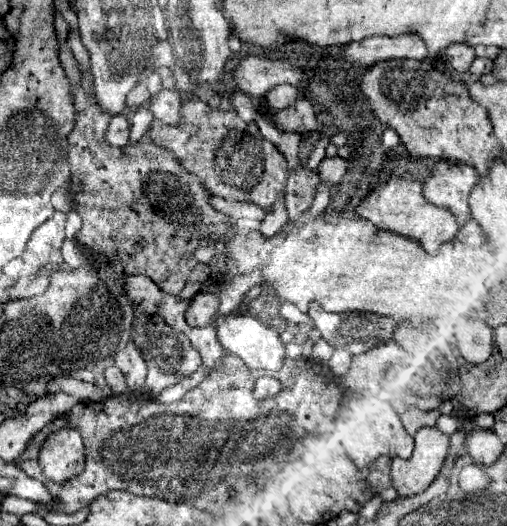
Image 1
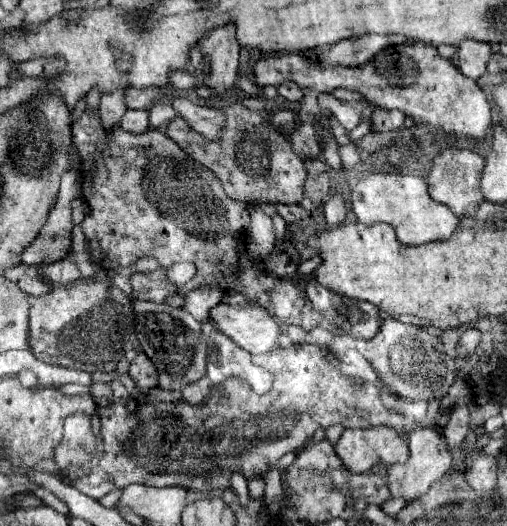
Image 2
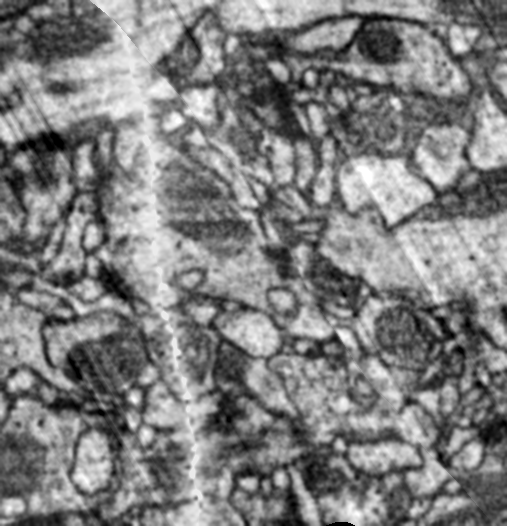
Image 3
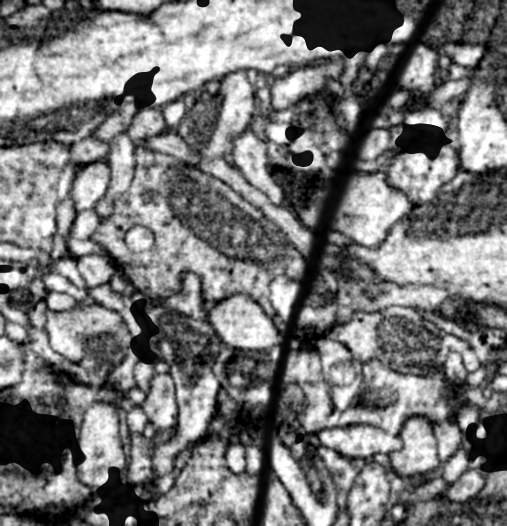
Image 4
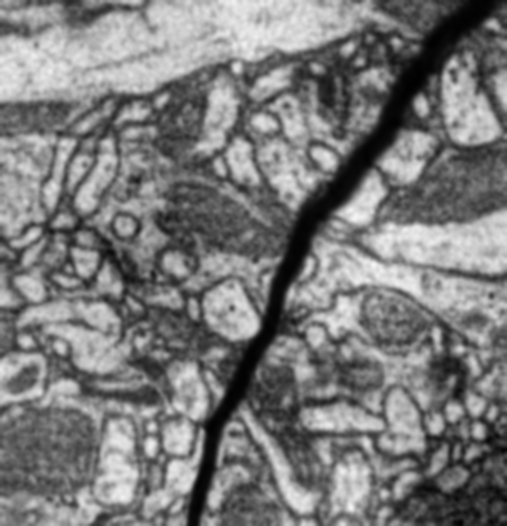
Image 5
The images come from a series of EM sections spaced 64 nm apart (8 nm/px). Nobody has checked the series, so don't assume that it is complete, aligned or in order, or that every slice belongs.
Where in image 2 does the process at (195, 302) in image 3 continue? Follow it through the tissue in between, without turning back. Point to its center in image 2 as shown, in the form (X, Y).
(198, 302)

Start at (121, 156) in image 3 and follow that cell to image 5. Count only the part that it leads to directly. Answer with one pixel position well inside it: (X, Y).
(90, 195)

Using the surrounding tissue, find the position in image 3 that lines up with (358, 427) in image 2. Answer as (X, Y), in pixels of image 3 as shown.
(369, 435)

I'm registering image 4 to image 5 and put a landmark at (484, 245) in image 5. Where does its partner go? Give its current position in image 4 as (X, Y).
(497, 262)

